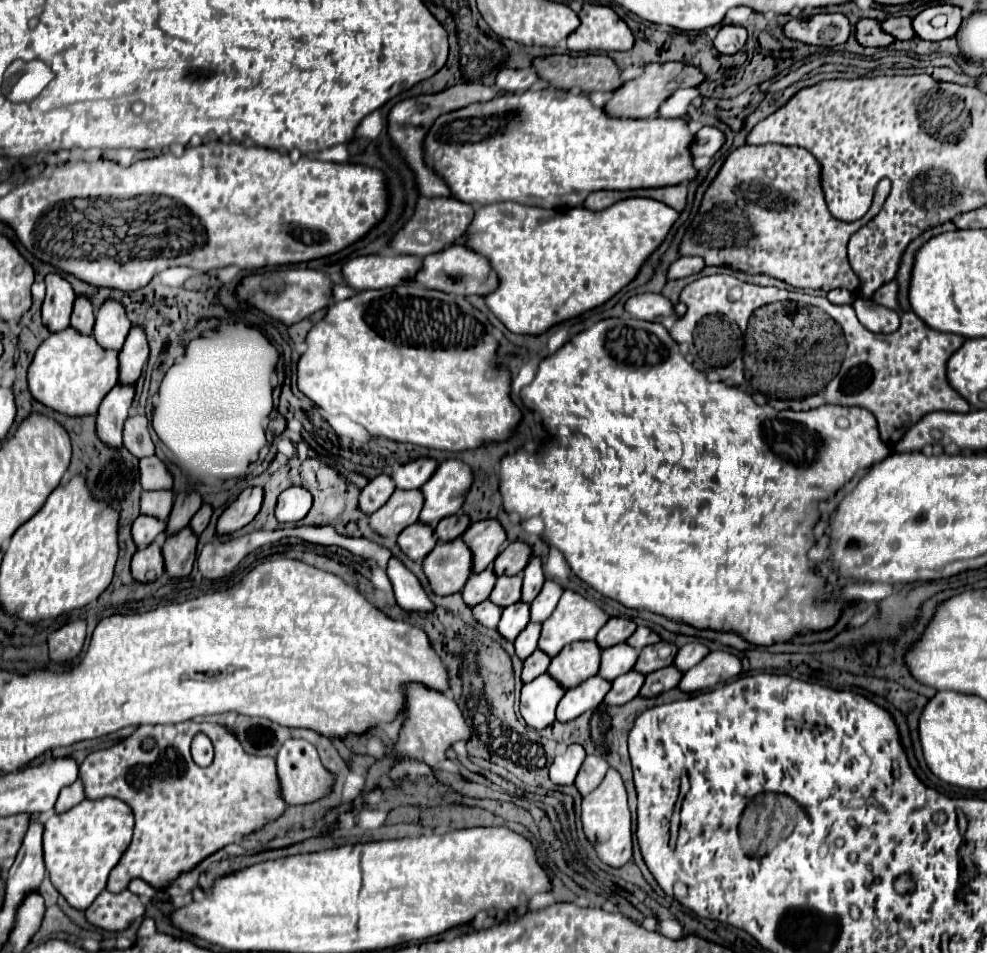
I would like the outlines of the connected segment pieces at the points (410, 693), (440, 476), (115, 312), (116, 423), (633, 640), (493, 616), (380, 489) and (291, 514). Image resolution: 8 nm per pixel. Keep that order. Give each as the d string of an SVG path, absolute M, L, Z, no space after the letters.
M421 684L407 686L407 716L403 720L403 730L399 734L399 742L395 748L413 760L425 762L431 770L437 768L439 762L447 760L447 750L455 742L467 742L471 738L471 728L467 726L459 706L447 694L437 694L433 690L425 690Z
M445 460L421 488L425 506L419 522L435 526L441 518L453 516L461 510L467 492L473 484L473 470L463 460Z
M105 300L97 310L97 320L93 328L93 336L107 350L121 350L127 334L131 330L131 322L127 318L125 306L117 300Z
M119 384L103 398L99 406L97 434L101 434L101 440L109 442L109 446L113 448L121 446L121 430L133 398L135 398L135 384Z
M639 626L639 628L635 630L635 634L627 640L627 644L633 646L635 650L641 650L641 648L645 648L645 646L649 646L649 644L657 644L659 640L661 640L661 636L659 636L657 632L653 632L653 630L645 628L645 626Z
M485 600L485 602L481 602L481 604L477 604L473 608L475 620L481 622L483 626L487 626L487 628L497 628L499 618L501 618L501 612L503 612L503 608L497 606L497 604L493 604L491 600Z
M381 474L377 478L373 478L363 490L361 490L361 496L359 496L359 508L365 512L365 514L373 514L375 510L379 510L387 500L389 496L395 492L395 484L393 484L393 478L387 476L387 474Z
M287 488L285 492L281 492L277 508L275 508L275 516L279 522L297 522L301 518L305 518L305 514L311 508L311 494L305 488Z

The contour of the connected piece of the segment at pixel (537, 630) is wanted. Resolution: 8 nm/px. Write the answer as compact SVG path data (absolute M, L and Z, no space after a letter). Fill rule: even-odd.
M529 622L529 626L517 636L515 652L521 660L525 660L529 654L533 654L537 650L539 634L541 634L541 624L539 622Z

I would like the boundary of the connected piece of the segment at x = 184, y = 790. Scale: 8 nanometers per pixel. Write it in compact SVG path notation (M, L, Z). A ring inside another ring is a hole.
M181 722L171 726L139 726L131 736L113 744L111 748L91 752L81 768L81 780L85 782L87 798L115 796L131 806L135 814L135 834L127 850L127 860L133 860L133 878L149 882L155 890L171 886L181 874L193 870L207 856L215 854L227 844L235 844L239 836L253 832L253 826L265 826L277 820L285 812L285 802L277 794L277 774L275 760L247 754L237 740L237 734L223 724L215 722ZM203 732L211 738L215 746L215 760L209 768L201 768L191 758L190 746L193 736ZM143 738L155 738L157 746L151 752L141 750Z

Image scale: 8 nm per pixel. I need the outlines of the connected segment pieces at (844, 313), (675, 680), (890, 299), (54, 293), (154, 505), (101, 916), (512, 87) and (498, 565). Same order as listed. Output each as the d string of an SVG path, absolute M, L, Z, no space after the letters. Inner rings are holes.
M813 296L813 306L823 308L845 330L847 354L837 376L825 390L804 399L811 409L823 404L861 406L875 414L883 442L899 442L911 426L929 412L969 412L971 404L951 388L945 376L945 362L957 352L965 336L939 332L929 328L915 312L901 318L901 326L893 334L875 334L867 330L855 316L853 306L831 304L825 296Z
M675 666L661 668L661 670L657 670L657 672L653 672L653 674L649 674L649 676L645 678L645 686L641 688L641 696L651 698L651 696L653 696L653 694L651 694L651 684L655 684L655 682L661 682L661 684L665 686L665 690L671 690L671 688L675 688L675 686L679 684L681 678L683 678L683 672L677 670Z
M895 280L881 286L873 295L873 302L875 304L883 304L887 308L899 310L899 302L897 299L898 284Z
M47 274L45 284L47 296L43 302L43 322L51 332L61 332L63 328L69 326L73 302L77 296L71 284L59 274Z
M155 490L155 492L145 492L141 496L141 514L149 514L161 520L167 520L173 508L173 492L171 490Z
M105 890L85 910L87 922L107 932L127 930L137 918L143 918L143 914L145 914L145 904L131 890L123 890L117 894Z
M533 68L501 70L501 74L497 74L497 88L501 88L503 92L525 92L537 80L541 80L541 78L537 76L537 72Z
M511 542L507 548L501 550L501 554L495 560L495 574L497 576L515 576L519 574L531 558L531 546L525 542Z

